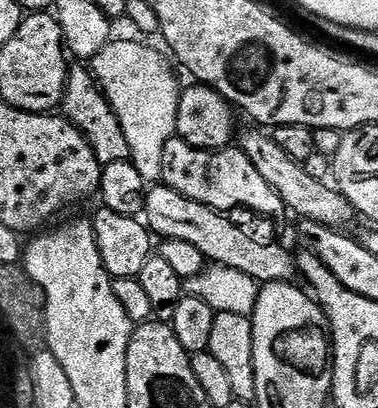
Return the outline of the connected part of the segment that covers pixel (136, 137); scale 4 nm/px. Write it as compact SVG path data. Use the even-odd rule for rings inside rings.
M111 39L92 59L92 71L94 79L98 81L111 109L115 112L116 118L119 119L125 138L128 140L129 162L134 164L136 170L140 172L140 178L145 180L147 185L154 186L162 178L164 146L176 136L180 87L178 88L178 80L174 77L173 70L166 65L165 58L156 49L145 48L144 45L137 44L137 42L142 42L134 40Z

